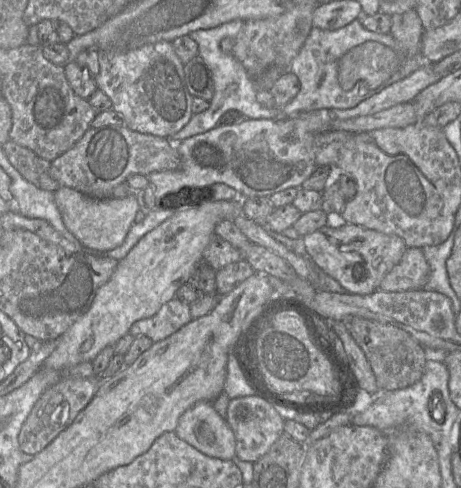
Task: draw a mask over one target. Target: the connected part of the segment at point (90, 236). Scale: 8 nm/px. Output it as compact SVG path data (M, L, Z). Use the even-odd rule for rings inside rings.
M61 186L54 192L54 198L66 228L83 246L101 252L112 250L123 243L140 210L135 195L98 200L73 188Z

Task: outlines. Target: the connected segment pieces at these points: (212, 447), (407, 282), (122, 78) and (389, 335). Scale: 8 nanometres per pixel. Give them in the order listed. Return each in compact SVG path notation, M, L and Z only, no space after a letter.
M201 401L187 409L179 417L174 433L206 456L227 461L236 457L234 433L227 421L215 411L212 402Z
M407 247L400 261L385 275L379 289L408 291L422 289L428 281L430 267L419 247Z
M161 41L144 45L125 53L98 52L100 70L94 78L97 89L106 94L112 102L112 110L124 118L124 125L144 134L163 138L171 137L181 130L191 119L193 96L189 93L184 76L184 64L174 51L171 42Z
M346 316L342 323L364 352L380 391L403 389L421 379L426 364L424 347L408 332L394 324L357 316Z

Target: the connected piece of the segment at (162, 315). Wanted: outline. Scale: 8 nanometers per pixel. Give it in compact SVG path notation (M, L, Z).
M173 298L152 317L132 324L128 333L133 337L145 335L156 343L176 333L191 320L190 305Z

